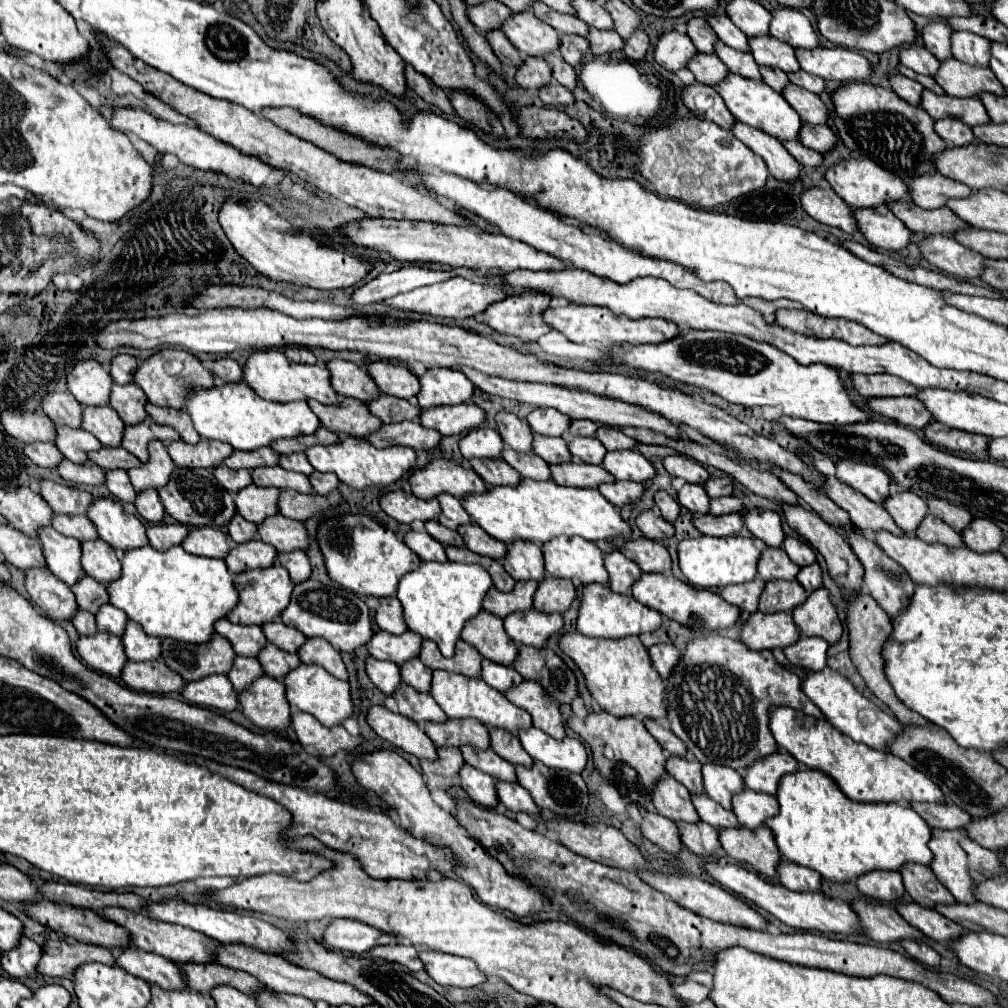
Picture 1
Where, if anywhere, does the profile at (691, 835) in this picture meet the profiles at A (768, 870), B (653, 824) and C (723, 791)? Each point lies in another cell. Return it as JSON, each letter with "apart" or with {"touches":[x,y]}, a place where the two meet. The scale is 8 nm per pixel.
{"A":{"touches":[718,838]},"B":{"touches":[679,835]},"C":"apart"}

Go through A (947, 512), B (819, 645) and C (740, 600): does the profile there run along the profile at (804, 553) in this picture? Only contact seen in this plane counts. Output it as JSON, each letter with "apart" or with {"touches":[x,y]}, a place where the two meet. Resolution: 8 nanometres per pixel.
{"A":"apart","B":"apart","C":"apart"}

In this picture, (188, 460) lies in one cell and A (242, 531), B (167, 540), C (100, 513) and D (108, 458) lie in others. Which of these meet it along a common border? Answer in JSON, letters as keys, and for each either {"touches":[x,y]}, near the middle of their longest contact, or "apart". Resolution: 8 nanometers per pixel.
{"A":"apart","B":"apart","C":"apart","D":"apart"}

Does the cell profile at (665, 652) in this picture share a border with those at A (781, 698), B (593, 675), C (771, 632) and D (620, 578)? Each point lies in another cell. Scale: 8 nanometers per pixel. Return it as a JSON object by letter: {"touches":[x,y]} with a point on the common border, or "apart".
{"A":{"touches":[673,667]},"B":{"touches":[654,667]},"C":"apart","D":"apart"}

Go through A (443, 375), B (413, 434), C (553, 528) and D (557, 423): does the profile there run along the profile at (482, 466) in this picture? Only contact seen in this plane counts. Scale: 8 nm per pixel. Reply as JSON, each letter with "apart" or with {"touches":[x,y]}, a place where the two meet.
{"A":"apart","B":"apart","C":{"touches":[505,485]},"D":"apart"}

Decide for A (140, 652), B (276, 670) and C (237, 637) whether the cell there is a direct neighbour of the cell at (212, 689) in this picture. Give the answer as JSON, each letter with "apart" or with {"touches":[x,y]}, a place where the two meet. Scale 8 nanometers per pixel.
{"A":"apart","B":"apart","C":"apart"}

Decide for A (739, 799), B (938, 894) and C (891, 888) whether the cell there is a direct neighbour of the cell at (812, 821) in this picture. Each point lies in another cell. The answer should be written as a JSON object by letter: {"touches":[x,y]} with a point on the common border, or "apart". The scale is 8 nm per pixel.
{"A":{"touches":[778,810]},"B":{"touches":[914,862]},"C":{"touches":[875,870]}}

